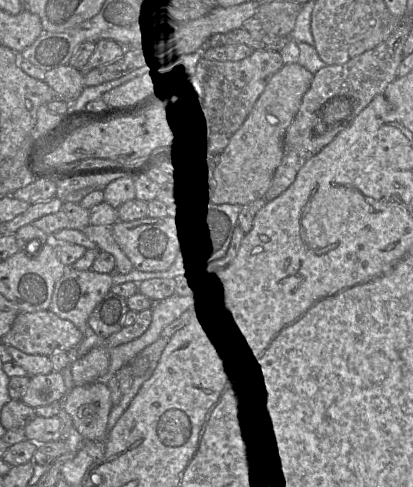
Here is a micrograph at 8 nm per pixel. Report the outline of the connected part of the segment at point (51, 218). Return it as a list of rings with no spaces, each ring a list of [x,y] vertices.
[[[64,202],[58,212],[45,215],[31,224],[48,236],[62,229],[82,231],[90,224],[89,210],[83,208],[79,203]]]

